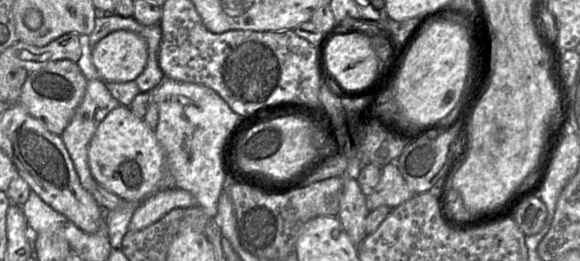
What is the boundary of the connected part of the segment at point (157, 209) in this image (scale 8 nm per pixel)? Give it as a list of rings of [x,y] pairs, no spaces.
[[[161,188],[139,203],[129,223],[129,230],[144,229],[173,209],[195,205],[196,200],[190,192],[178,188]]]

